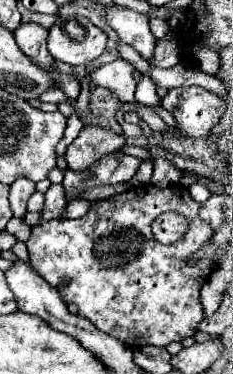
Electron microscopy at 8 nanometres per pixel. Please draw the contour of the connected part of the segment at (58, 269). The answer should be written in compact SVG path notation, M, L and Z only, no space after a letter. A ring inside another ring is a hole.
M146 184L146 186L138 186L138 188L130 188L128 192L122 192L108 198L108 200L100 200L92 204L90 212L82 218L76 218L76 220L48 220L48 222L42 222L38 226L32 228L32 234L26 242L28 246L28 254L30 254L30 264L34 266L34 270L52 286L60 292L64 304L76 304L78 306L78 316L90 320L98 330L106 332L108 336L114 336L116 340L122 340L124 344L130 344L130 348L138 348L138 346L168 346L170 342L182 342L184 338L188 336L194 336L196 330L198 330L198 324L204 320L204 308L202 308L202 302L200 302L200 288L204 284L204 280L208 278L208 274L212 272L212 264L204 258L204 260L198 260L196 264L190 264L188 258L202 248L202 244L212 236L212 228L202 222L198 218L198 210L200 210L200 204L194 202L190 198L190 192L186 186L180 186L180 184L174 184L174 186L168 186L168 188L158 188L158 186L152 186L152 184ZM162 210L174 210L182 216L188 218L188 230L184 234L182 240L174 242L174 244L160 244L158 240L154 240L152 236L152 230L150 230L150 224L156 220L156 216L162 212Z

